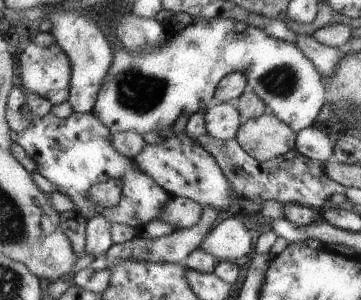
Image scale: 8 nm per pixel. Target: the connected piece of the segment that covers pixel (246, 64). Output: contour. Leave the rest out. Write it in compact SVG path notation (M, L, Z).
M197 18L183 30L173 32L169 40L153 46L145 52L125 50L108 31L106 39L111 47L111 64L103 76L101 88L97 92L92 114L101 120L111 135L133 130L141 135L153 130L156 134L161 128L175 123L178 115L191 116L193 112L207 106L213 97L217 82L231 72L242 73L246 78L247 90L263 102L269 114L283 122L293 133L312 126L318 112L325 102L324 84L313 64L289 42L267 36L263 30L235 22L231 18Z

